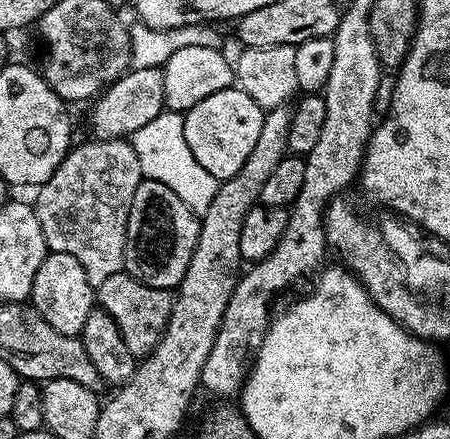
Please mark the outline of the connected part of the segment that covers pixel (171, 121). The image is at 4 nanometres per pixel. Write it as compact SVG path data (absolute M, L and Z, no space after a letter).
M165 111L158 115L158 119L150 119L146 127L138 127L138 131L130 138L134 151L138 155L141 174L149 181L166 183L186 207L190 207L193 213L202 215L218 188L218 182L206 167L194 159L194 151L190 151L190 143L186 143L184 134L184 113L180 111Z

